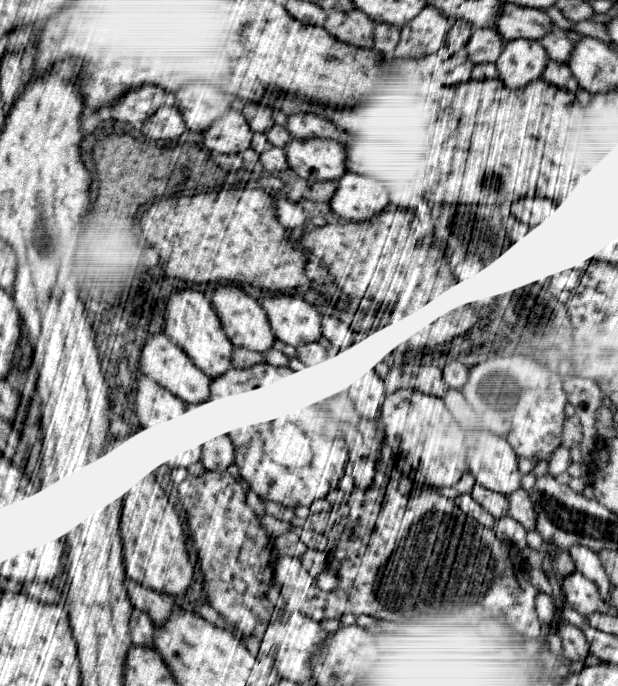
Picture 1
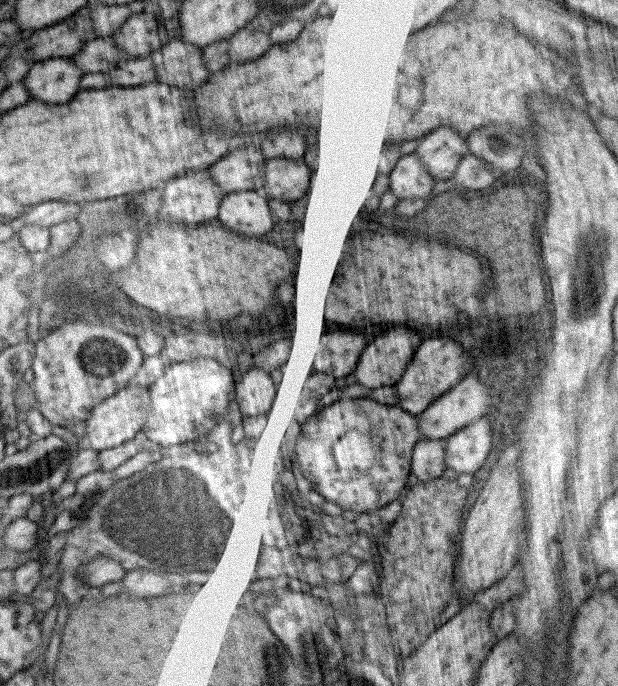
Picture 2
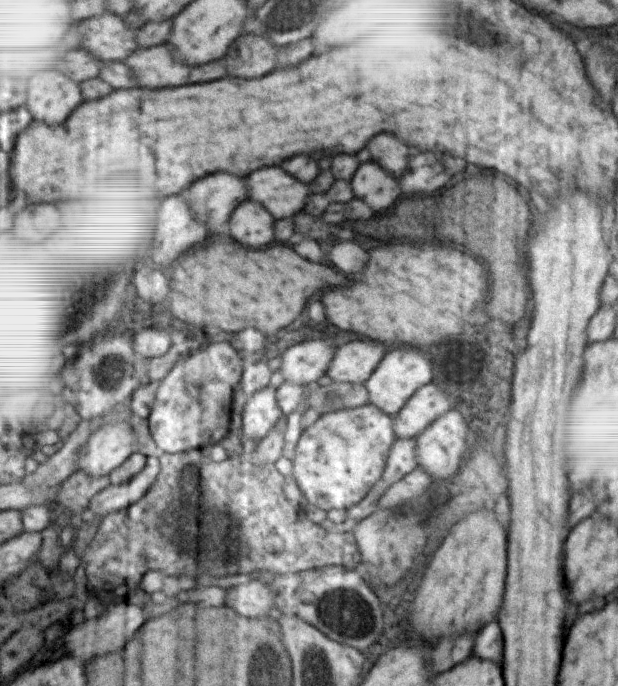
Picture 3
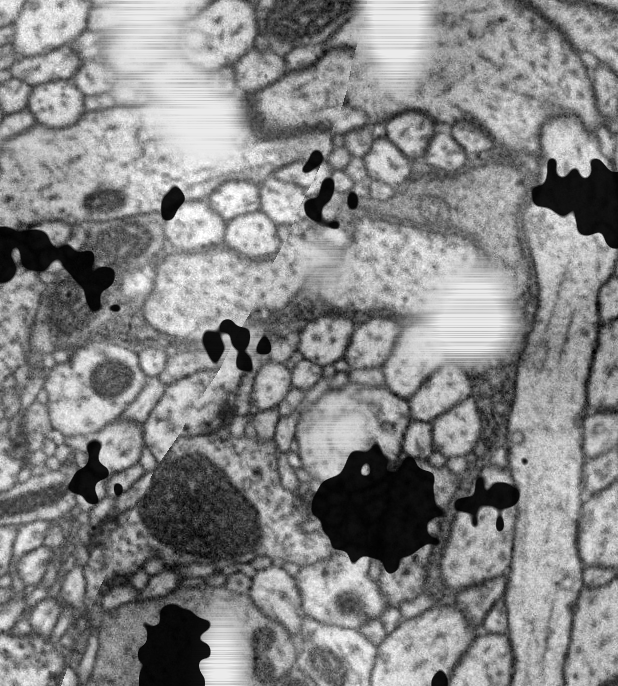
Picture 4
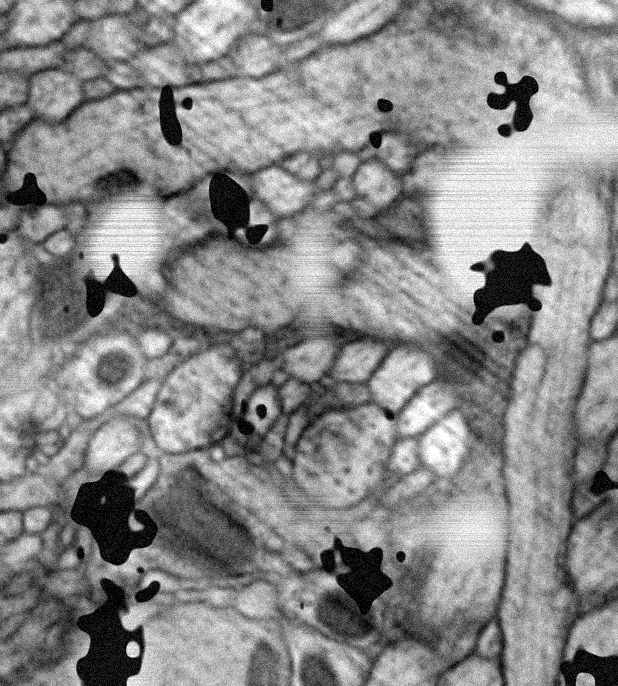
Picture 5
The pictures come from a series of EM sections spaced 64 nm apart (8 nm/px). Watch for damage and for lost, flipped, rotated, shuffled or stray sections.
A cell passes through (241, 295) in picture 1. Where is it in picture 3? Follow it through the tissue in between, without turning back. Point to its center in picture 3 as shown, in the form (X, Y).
(352, 363)

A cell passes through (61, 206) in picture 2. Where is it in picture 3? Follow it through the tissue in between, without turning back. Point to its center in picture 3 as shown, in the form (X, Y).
(38, 221)

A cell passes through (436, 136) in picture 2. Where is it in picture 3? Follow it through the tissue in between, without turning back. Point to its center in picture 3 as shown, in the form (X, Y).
(390, 155)

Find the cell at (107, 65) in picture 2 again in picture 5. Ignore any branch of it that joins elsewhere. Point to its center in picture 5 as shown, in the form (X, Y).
(82, 64)

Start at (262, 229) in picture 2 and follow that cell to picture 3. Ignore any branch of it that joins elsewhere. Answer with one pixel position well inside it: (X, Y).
(252, 227)

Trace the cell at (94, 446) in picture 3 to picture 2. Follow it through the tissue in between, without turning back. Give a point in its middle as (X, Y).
(119, 419)

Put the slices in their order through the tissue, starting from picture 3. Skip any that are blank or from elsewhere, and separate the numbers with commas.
3, 5, 4, 1, 2

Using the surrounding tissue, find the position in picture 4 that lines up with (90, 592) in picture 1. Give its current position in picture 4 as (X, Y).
(552, 572)

